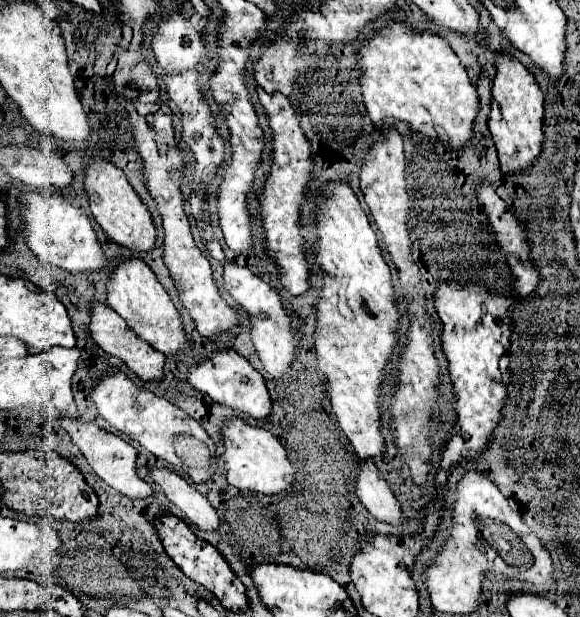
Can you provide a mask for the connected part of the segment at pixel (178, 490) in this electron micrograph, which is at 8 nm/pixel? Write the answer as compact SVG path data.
M152 469L152 479L200 531L220 531L222 525L216 509L184 477L170 469Z

